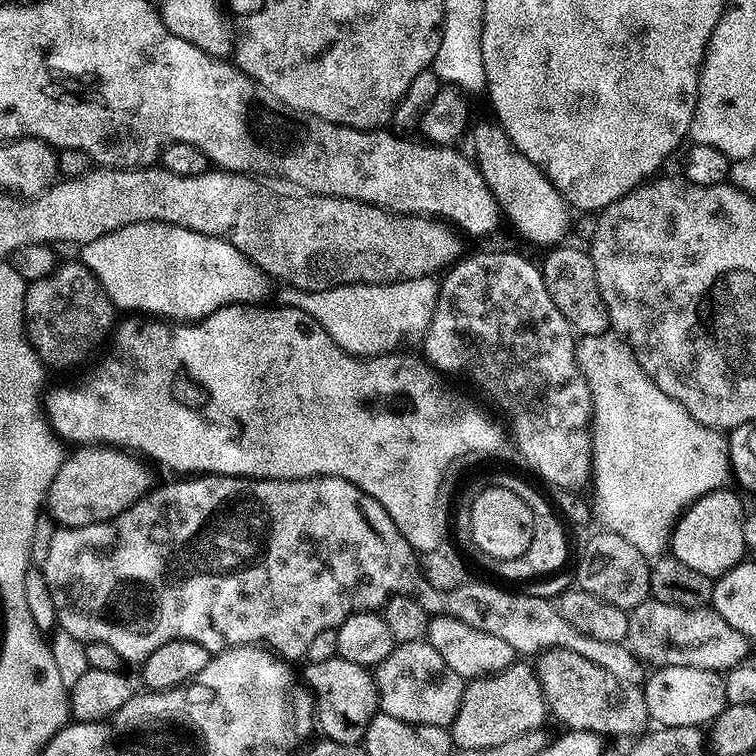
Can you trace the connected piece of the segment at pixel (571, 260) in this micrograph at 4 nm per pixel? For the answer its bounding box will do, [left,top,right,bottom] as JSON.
[542,246,609,336]

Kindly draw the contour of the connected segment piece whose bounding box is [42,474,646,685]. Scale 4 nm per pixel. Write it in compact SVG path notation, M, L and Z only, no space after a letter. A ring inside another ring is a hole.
M196 474L191 478L180 478L177 484L164 484L153 487L152 491L142 499L134 502L122 514L118 514L113 520L103 520L90 526L78 526L77 528L57 527L50 538L50 550L46 554L46 562L42 566L42 573L45 578L49 594L54 602L56 611L56 623L58 628L74 639L93 644L103 642L110 646L121 661L139 665L158 646L166 646L166 642L175 640L189 640L198 642L198 646L205 648L209 654L223 652L226 648L238 648L241 646L260 646L271 650L281 660L289 662L303 661L306 657L306 646L310 646L310 641L322 630L339 628L342 622L351 612L374 612L383 609L385 602L392 596L409 596L418 602L428 611L429 617L449 616L458 618L458 622L466 622L466 626L474 626L474 630L486 630L486 634L495 634L502 638L510 646L514 646L517 654L524 658L536 658L548 649L561 648L562 650L573 651L580 654L589 662L594 662L595 666L602 666L606 674L614 674L627 684L639 685L645 679L646 668L637 656L627 646L627 643L615 644L614 642L602 642L601 639L588 637L579 630L574 630L562 614L558 614L555 603L551 599L543 600L540 596L523 596L520 592L507 592L499 583L496 584L472 584L466 582L458 586L453 592L446 590L434 590L430 582L420 572L420 556L415 548L402 538L398 526L358 486L346 482L337 476L311 476L308 480L250 480L243 476L214 476L211 474Z

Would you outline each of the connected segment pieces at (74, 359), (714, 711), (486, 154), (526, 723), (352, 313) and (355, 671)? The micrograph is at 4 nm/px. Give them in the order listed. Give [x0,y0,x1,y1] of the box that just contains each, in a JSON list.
[[24,263,118,369],[642,666,729,728],[470,120,573,245],[450,662,549,750],[279,274,440,358],[302,656,380,745]]

